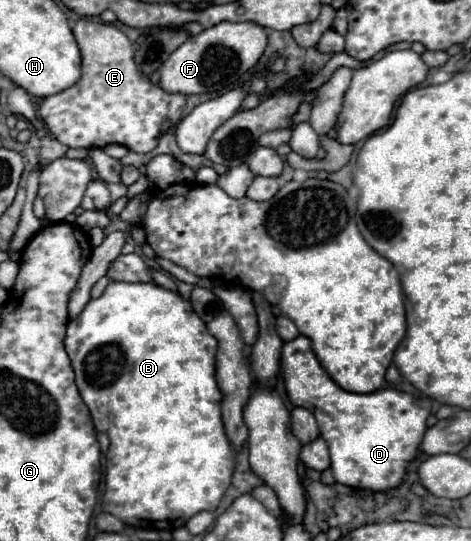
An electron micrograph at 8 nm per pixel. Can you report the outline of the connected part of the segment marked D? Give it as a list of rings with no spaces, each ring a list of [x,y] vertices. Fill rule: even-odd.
[[[298,336],[290,342],[284,342],[281,352],[280,368],[284,376],[284,386],[288,392],[288,398],[294,406],[306,408],[316,416],[320,436],[326,440],[330,448],[330,458],[334,458],[332,474],[336,482],[352,488],[364,488],[364,490],[388,490],[402,482],[408,462],[416,456],[416,442],[420,442],[420,434],[426,430],[426,418],[430,414],[430,402],[418,400],[412,394],[398,392],[394,388],[382,388],[374,394],[352,394],[336,386],[336,382],[324,372],[320,362],[316,360],[310,340],[306,336]],[[414,408],[418,408],[418,424],[414,416]]]

